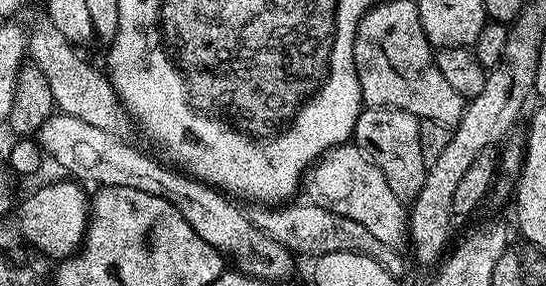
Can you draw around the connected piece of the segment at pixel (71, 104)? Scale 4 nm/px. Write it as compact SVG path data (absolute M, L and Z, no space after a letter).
M42 16L35 24L34 30L32 26L29 31L29 57L44 72L44 80L48 80L49 86L52 87L55 107L63 114L79 117L80 120L98 128L117 131L123 114L118 93L114 90L109 77L99 67L98 71L92 63L85 62L78 55L78 50L79 47L67 40L64 32L60 32L60 28L56 28L56 24L52 24L48 16Z

